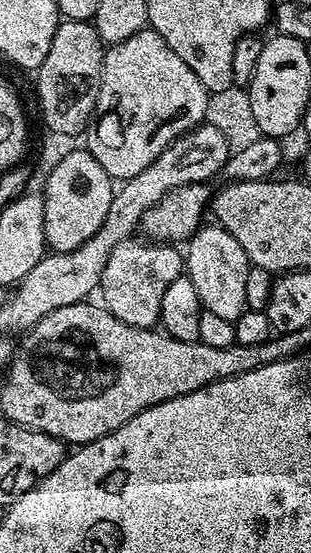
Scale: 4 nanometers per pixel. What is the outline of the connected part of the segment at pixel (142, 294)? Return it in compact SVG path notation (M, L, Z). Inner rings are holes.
M129 238L114 246L114 254L106 262L106 270L102 270L99 299L114 318L126 322L130 326L155 329L160 322L162 310L162 294L185 271L186 260L179 247L168 242L149 242L147 239Z

